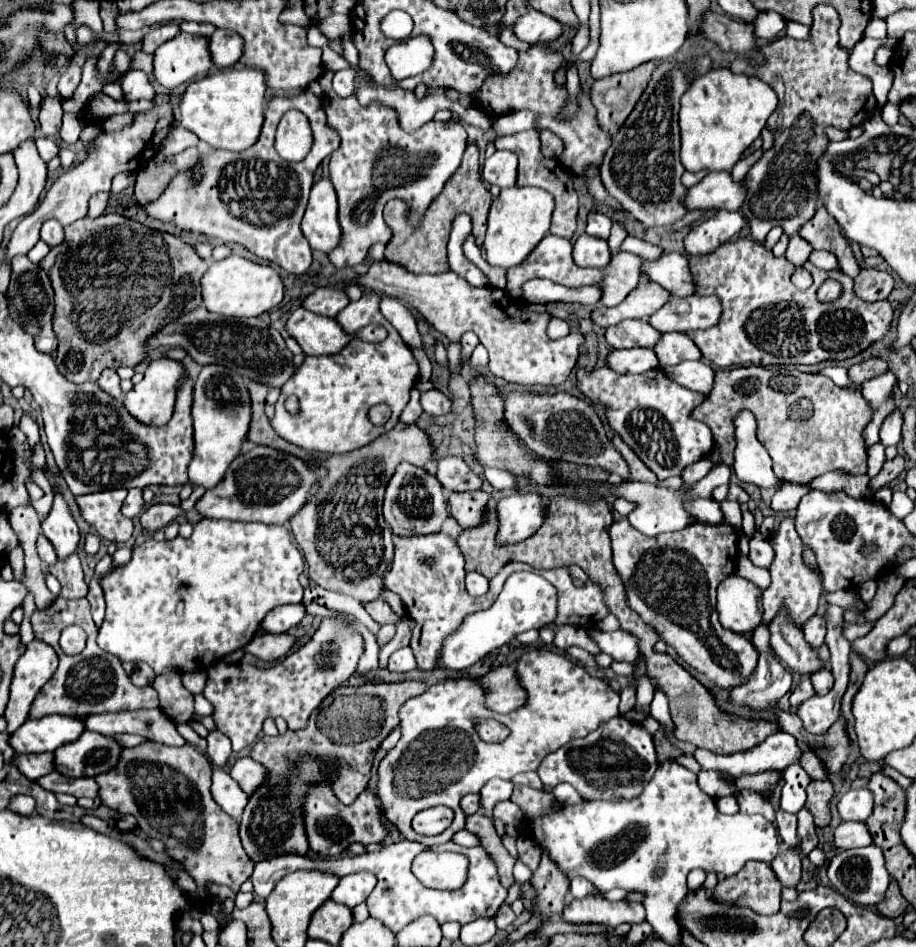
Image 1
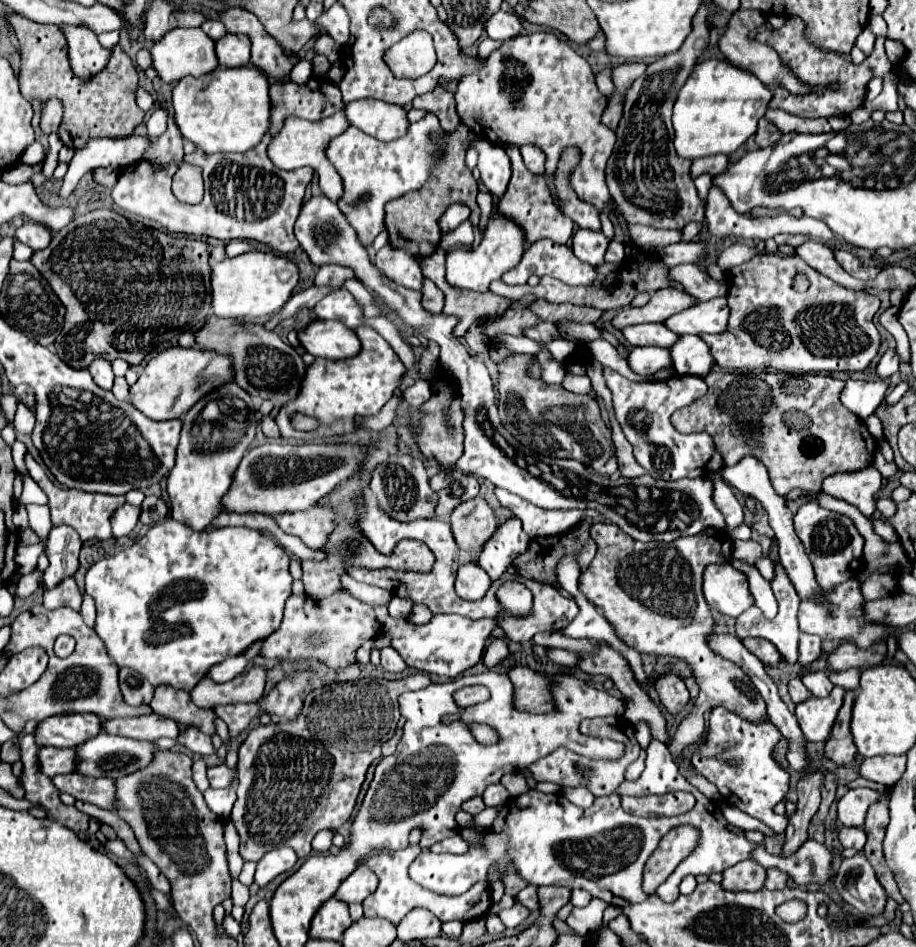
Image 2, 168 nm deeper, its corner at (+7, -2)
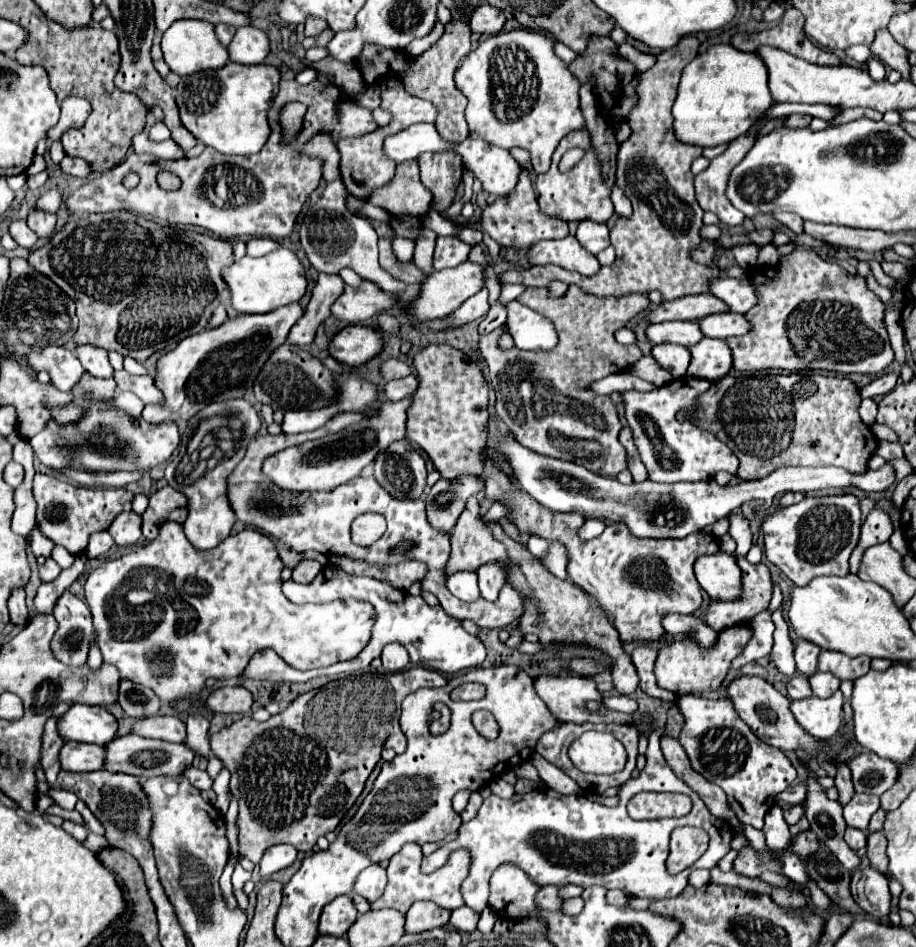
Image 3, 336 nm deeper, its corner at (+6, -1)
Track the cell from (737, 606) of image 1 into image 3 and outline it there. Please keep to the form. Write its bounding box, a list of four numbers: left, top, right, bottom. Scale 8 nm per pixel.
[695,553,741,601]

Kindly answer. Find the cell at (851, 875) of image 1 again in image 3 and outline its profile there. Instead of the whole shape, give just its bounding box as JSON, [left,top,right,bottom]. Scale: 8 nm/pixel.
[851,867,891,919]

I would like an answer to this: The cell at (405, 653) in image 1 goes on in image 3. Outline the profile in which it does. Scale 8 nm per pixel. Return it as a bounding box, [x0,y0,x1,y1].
[381,643,409,673]

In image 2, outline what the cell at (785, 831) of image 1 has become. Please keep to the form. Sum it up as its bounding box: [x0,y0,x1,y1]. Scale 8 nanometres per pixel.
[692,708,790,834]

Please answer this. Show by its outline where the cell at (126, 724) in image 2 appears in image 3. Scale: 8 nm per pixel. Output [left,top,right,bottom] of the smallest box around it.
[131,715,185,743]

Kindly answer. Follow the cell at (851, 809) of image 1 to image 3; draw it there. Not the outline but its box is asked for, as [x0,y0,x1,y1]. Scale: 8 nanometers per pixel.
[843,793,879,833]

